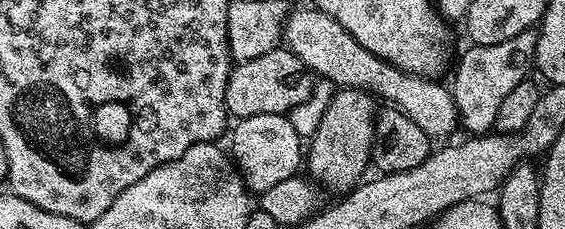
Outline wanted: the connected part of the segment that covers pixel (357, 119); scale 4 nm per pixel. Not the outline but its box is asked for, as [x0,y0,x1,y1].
[308,87,375,190]

